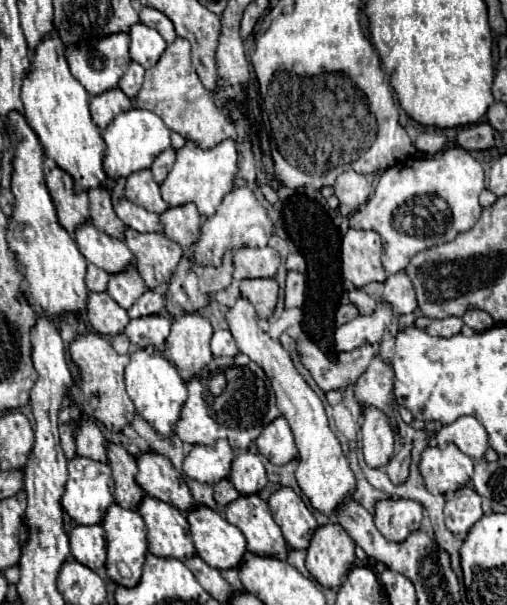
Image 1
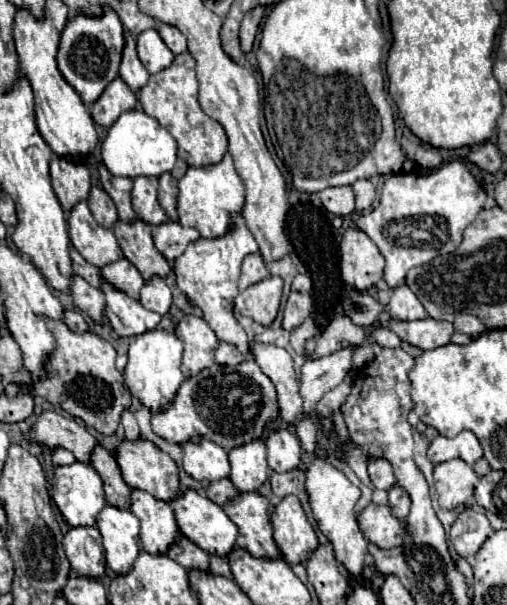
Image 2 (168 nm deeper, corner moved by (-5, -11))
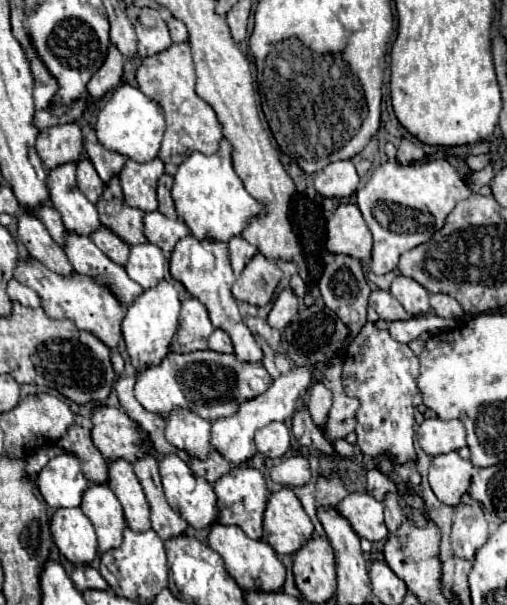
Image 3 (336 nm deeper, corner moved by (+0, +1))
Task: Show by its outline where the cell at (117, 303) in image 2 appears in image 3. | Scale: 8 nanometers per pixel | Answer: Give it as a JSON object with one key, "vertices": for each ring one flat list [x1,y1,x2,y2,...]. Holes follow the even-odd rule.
{"vertices":[[66,230,66,244,62,246,70,264,78,274,94,276,98,282,110,286,124,306,130,306,136,296,142,294,142,286,126,276,126,270,114,264,92,240,90,236,80,236]]}

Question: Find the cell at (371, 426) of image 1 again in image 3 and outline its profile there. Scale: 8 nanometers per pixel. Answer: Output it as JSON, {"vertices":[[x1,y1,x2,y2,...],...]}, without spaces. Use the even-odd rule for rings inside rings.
{"vertices":[[374,468,374,470,368,472,368,486,366,486,366,490,368,490,370,496,374,496,376,500,382,502,384,496,386,496,392,488,394,488,392,482,390,482,378,468]]}

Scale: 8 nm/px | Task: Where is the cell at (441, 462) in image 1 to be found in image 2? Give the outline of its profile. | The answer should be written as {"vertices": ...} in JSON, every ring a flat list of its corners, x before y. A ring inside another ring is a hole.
{"vertices":[[459,458,437,464,433,478,439,504,445,510,453,510,459,504,465,504,473,496,475,482,479,480,473,468]]}

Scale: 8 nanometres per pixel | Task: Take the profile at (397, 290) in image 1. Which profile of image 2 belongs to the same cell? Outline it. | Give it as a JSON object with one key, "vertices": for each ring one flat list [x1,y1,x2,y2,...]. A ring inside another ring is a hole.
{"vertices":[[407,284,403,286,397,286,393,296,391,296,391,302,389,302,389,314,391,318,395,320,421,320,421,318,427,318,427,312,425,308,421,306,421,302,417,300,417,296,409,290]]}

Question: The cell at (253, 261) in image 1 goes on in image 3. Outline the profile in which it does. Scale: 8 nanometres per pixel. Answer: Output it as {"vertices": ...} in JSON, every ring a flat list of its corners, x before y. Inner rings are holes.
{"vertices":[[234,236,228,242,228,256,230,256,230,264,232,264,232,270,236,276,244,270,244,266,252,260,252,256,256,252,258,250,250,242,246,242,242,236]]}

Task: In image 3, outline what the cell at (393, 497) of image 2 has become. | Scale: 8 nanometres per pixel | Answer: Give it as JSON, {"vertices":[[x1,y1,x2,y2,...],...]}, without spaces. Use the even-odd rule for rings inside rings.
{"vertices":[[390,492,386,496,386,500,384,500,384,522,386,522,386,528,390,532,394,532,402,524,402,520,404,520,404,510,398,504,396,492]]}

